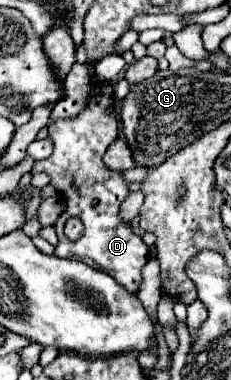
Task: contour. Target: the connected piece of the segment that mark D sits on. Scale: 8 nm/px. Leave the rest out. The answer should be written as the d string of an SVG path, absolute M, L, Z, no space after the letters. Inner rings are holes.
M95 82L87 96L85 108L73 118L59 118L47 126L49 140L53 142L53 154L47 160L37 160L31 174L47 174L49 184L59 192L65 202L65 210L61 218L57 218L55 230L59 236L59 244L55 246L55 256L63 258L69 256L73 260L81 260L87 266L107 272L113 276L121 286L137 292L141 284L141 268L147 262L147 246L133 232L133 228L121 220L119 208L121 202L129 196L129 182L123 178L121 172L109 170L103 164L103 154L111 142L115 142L119 128L117 128L117 112L113 100L113 88L109 84ZM69 176L69 186L61 190L61 178ZM97 198L99 204L91 206L91 200ZM69 216L79 216L85 224L85 232L81 240L71 242L63 234L63 226Z

